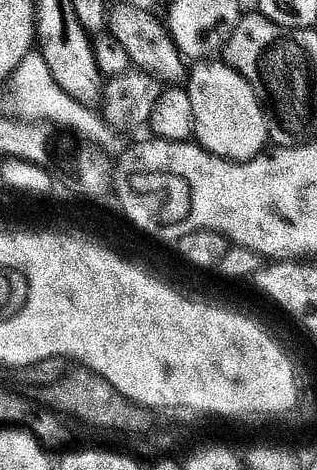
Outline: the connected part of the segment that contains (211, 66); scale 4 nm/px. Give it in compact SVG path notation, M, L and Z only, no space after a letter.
M201 60L194 66L197 67L194 70L192 67L187 74L187 89L191 96L191 112L195 112L193 132L199 145L216 158L226 158L229 162L249 162L266 153L271 142L271 122L253 83L221 60Z

